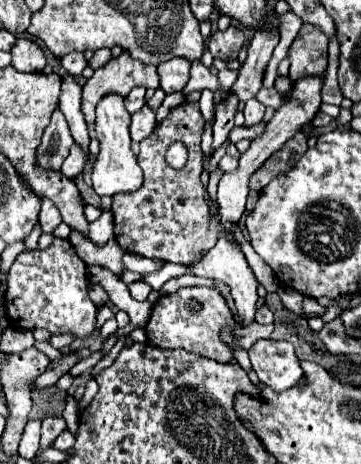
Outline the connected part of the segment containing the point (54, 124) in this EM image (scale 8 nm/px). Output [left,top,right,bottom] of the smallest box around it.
[37,110,73,172]

